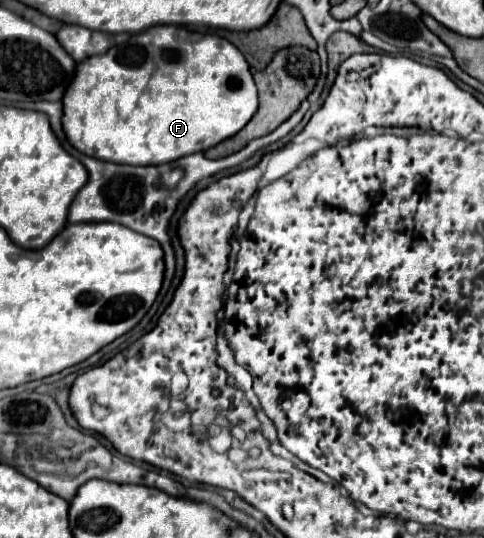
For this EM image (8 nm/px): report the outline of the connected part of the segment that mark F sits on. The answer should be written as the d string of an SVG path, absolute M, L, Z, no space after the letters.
M153 26L149 30L143 30L141 34L131 36L127 44L113 46L105 54L97 54L93 58L85 58L83 62L77 62L77 70L75 70L75 76L69 84L69 90L65 90L65 94L63 94L61 124L63 124L63 132L65 132L67 140L71 142L71 146L83 154L89 154L93 158L101 158L105 162L131 164L131 166L151 166L151 164L173 162L177 158L183 158L183 156L195 154L195 152L205 152L207 148L217 146L219 142L237 134L245 126L245 122L249 122L253 112L257 112L257 86L253 82L247 60L229 40L225 40L217 34L189 30L185 26Z

